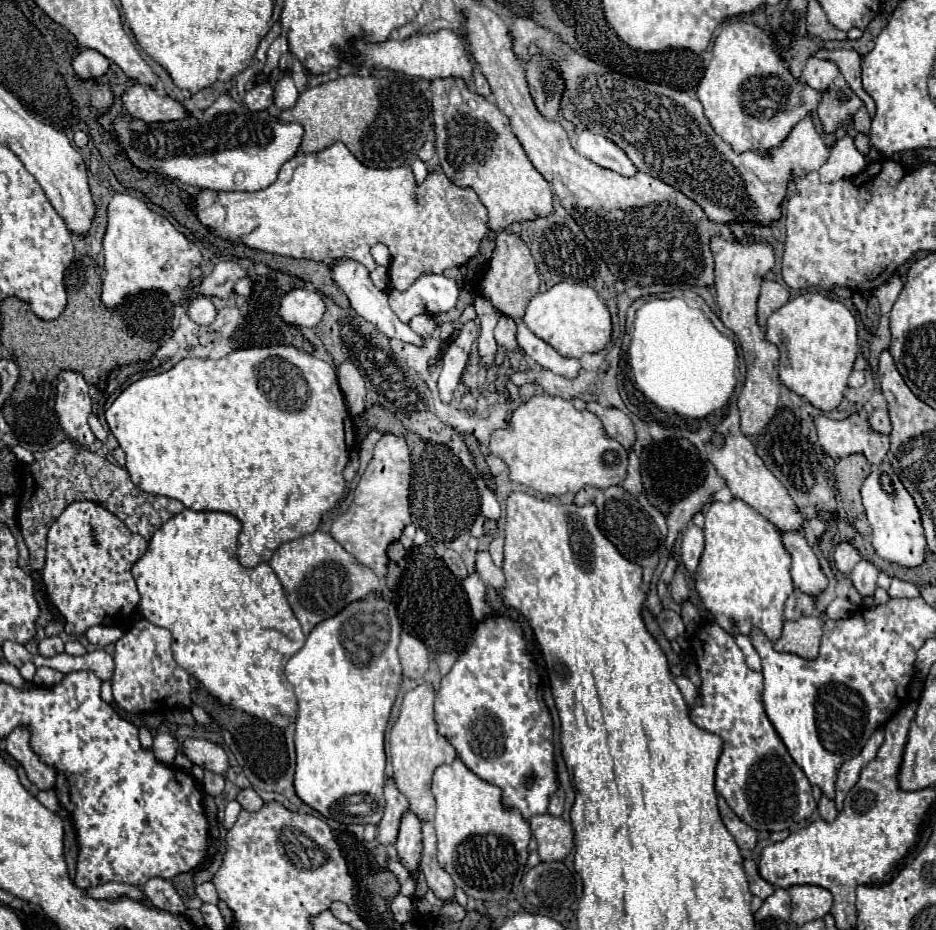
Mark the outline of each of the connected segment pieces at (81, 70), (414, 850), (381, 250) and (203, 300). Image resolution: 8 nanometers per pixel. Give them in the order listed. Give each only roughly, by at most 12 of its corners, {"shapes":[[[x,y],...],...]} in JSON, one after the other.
{"shapes":[[[86,48],[72,62],[80,78],[104,76],[110,60]],[[406,812],[396,840],[404,868],[420,866],[422,822]],[[384,244],[372,246],[372,258],[388,266],[390,254]],[[198,296],[188,306],[192,322],[208,326],[216,318],[210,298]]]}

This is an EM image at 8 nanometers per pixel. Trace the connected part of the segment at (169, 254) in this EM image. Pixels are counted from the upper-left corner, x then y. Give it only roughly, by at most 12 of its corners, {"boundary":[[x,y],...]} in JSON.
{"boundary":[[114,194],[102,302],[190,284],[202,254],[164,216]]}

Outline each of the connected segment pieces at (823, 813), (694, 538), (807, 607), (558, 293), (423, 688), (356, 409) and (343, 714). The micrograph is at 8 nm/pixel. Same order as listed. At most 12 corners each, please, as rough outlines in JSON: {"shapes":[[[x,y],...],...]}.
{"shapes":[[[822,796],[818,802],[820,818],[832,822],[836,818],[834,800]],[[688,526],[682,536],[682,562],[696,572],[704,550],[704,532]],[[794,590],[786,600],[786,618],[798,620],[816,612],[814,598]],[[562,281],[522,320],[566,358],[602,350],[610,312],[594,288]],[[434,688],[404,694],[390,732],[396,788],[434,820],[430,780],[456,752],[438,734]],[[352,362],[338,366],[350,414],[362,414],[366,384]],[[370,592],[286,664],[296,794],[378,824],[400,620]]]}

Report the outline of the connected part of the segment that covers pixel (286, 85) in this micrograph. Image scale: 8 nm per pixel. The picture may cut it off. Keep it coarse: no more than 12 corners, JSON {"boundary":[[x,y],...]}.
{"boundary":[[284,74],[274,88],[274,104],[292,108],[298,90],[290,74]]}

